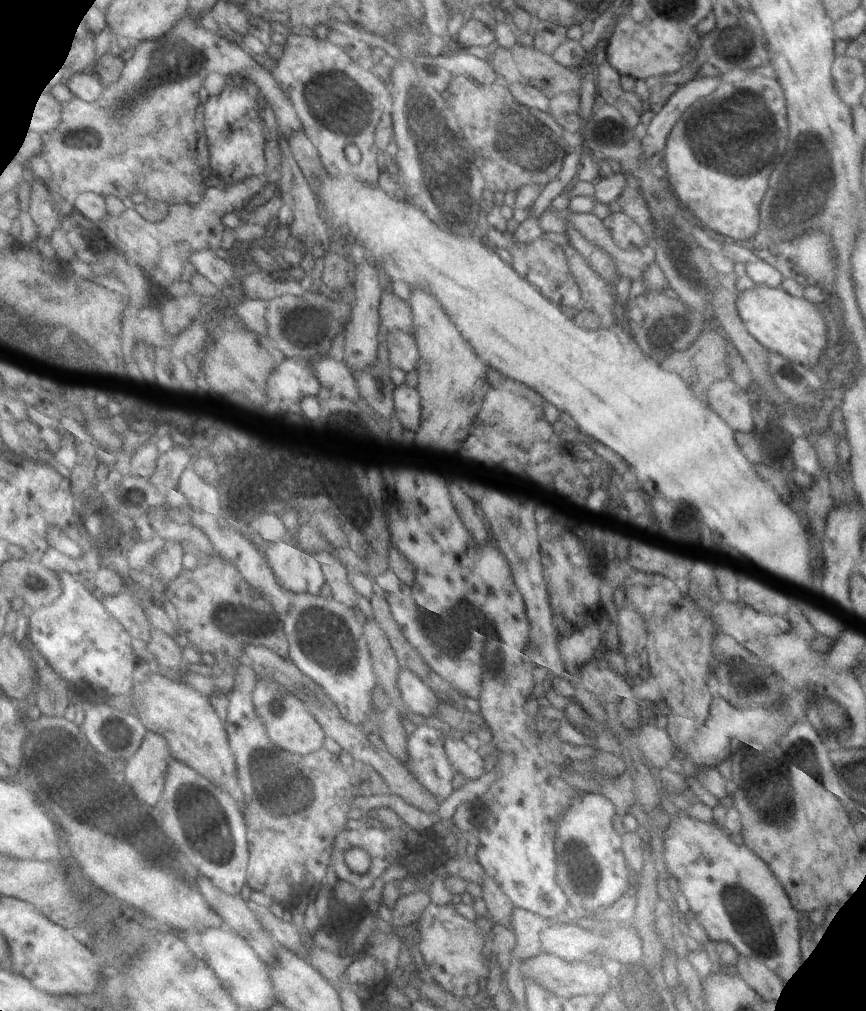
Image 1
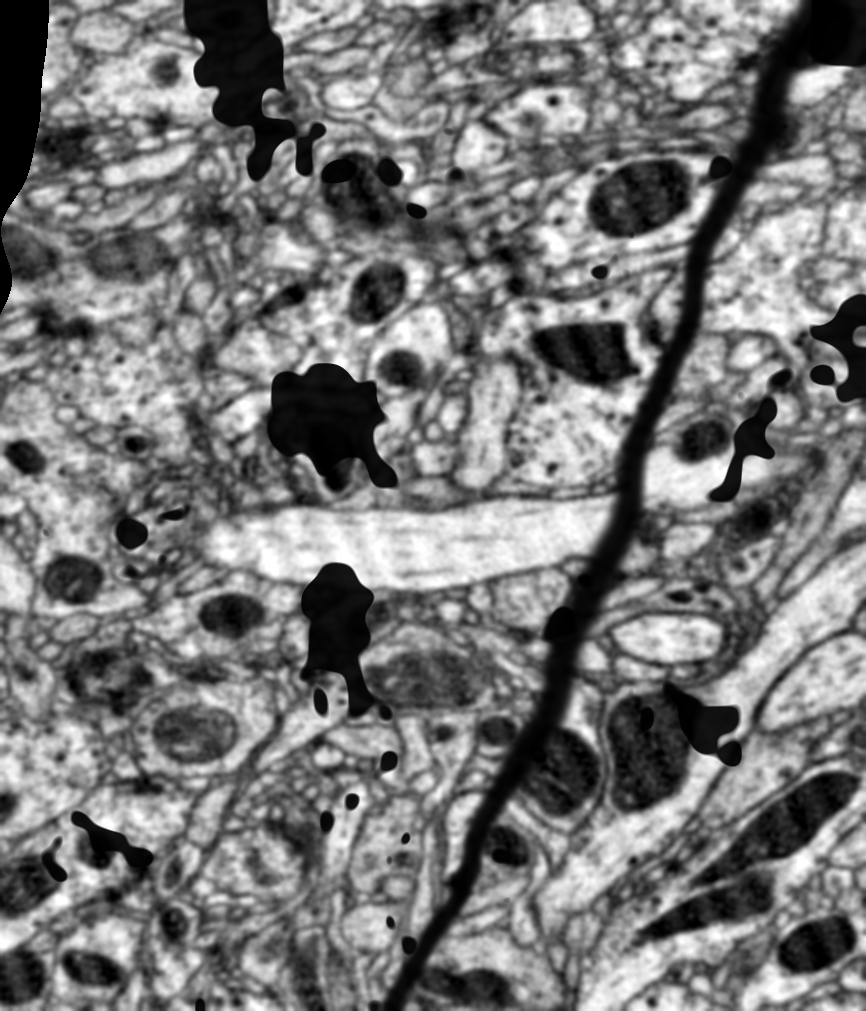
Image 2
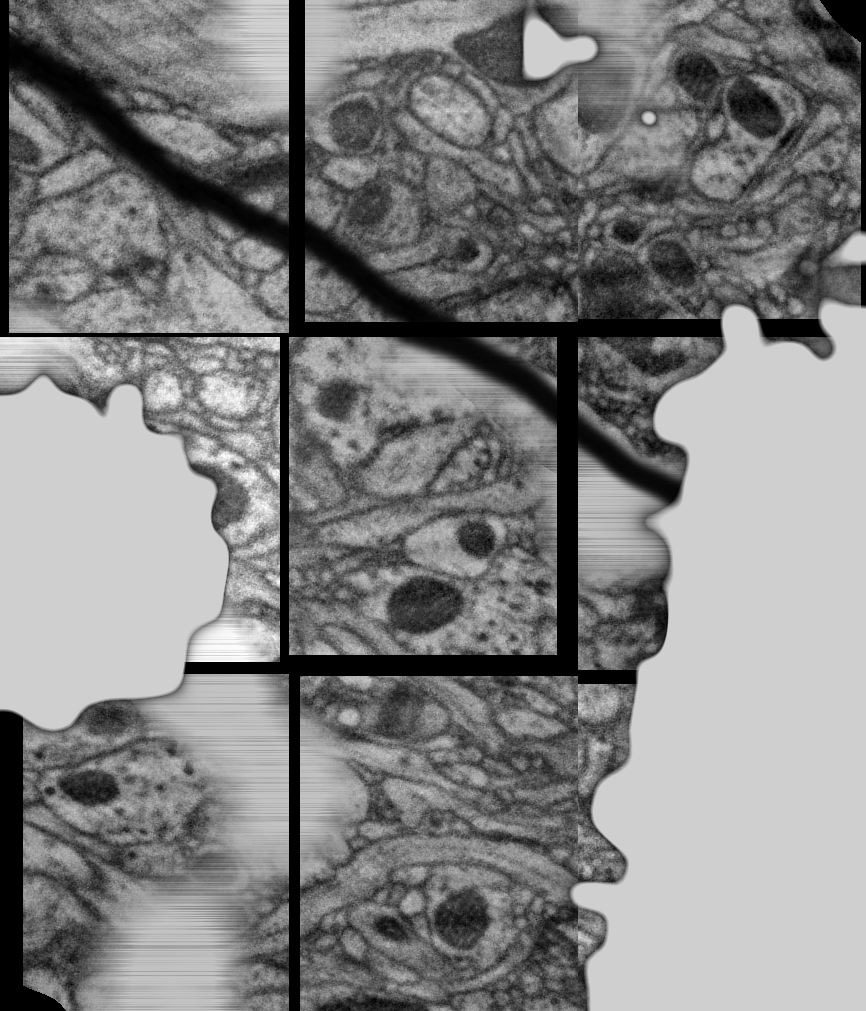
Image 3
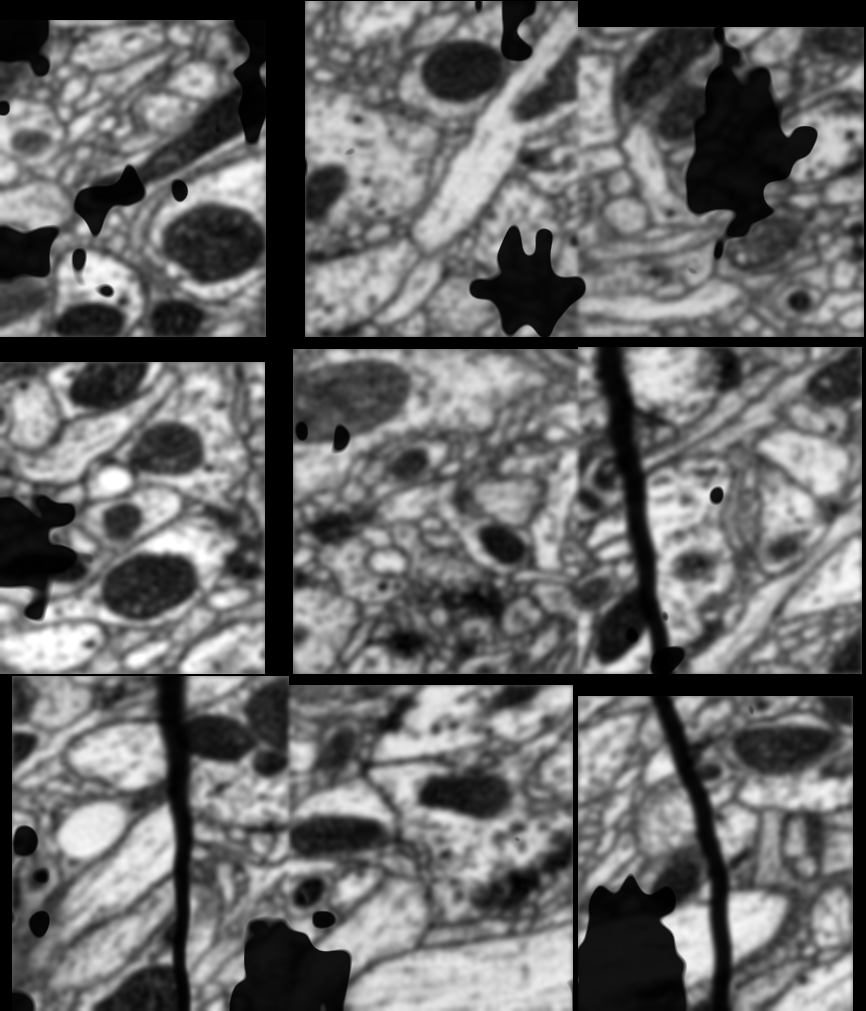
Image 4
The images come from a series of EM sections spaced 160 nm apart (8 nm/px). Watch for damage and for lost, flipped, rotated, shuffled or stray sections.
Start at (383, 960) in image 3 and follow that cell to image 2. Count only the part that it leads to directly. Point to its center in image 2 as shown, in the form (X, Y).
(148, 6)

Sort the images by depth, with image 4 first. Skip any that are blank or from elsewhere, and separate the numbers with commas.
4, 1, 2, 3

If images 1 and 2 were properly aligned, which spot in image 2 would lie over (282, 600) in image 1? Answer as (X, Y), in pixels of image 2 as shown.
(478, 126)

